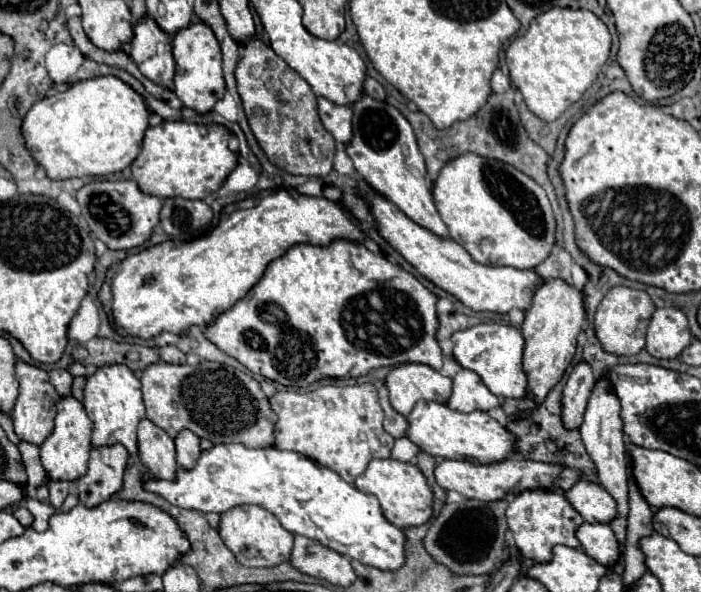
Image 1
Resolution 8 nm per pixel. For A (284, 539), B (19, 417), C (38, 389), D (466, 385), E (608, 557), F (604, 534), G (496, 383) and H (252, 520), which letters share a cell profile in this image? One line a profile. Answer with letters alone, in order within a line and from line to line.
A H
B C
D
E F
G

